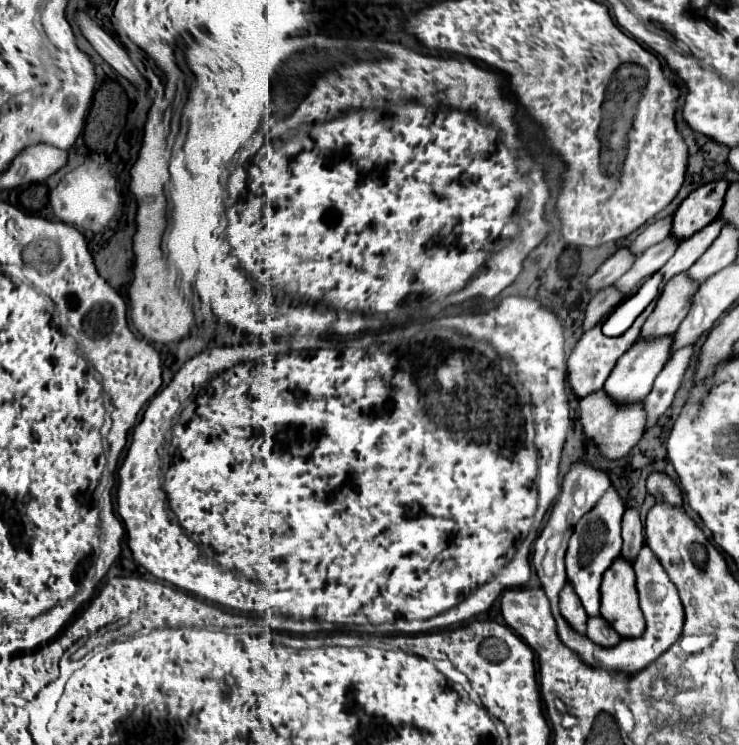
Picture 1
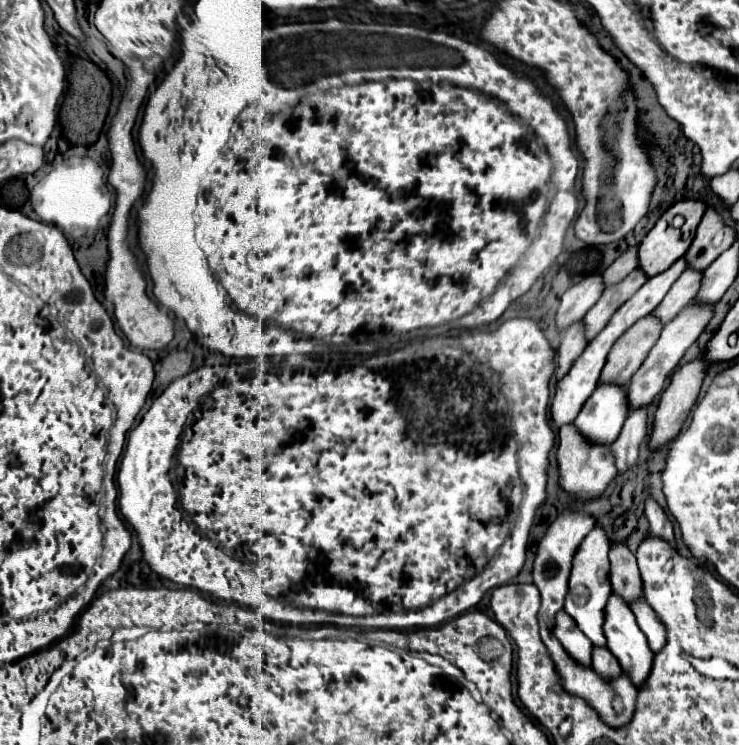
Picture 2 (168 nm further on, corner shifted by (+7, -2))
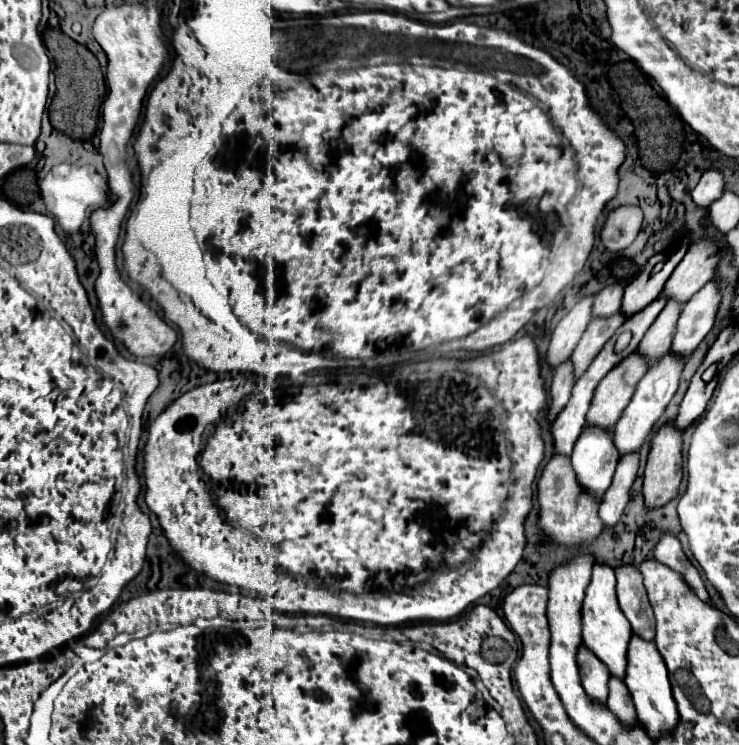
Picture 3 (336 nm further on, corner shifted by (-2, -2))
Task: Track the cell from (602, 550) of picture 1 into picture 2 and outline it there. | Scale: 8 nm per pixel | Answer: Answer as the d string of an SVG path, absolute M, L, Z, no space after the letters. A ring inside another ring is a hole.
M594 525L594 529L586 535L580 551L576 551L574 555L574 567L572 567L572 575L570 575L570 589L566 595L566 603L564 603L564 611L576 621L576 625L580 627L580 631L592 641L592 645L596 647L606 647L606 637L604 637L604 609L608 603L608 597L612 595L610 583L608 583L608 537L600 531L600 527Z

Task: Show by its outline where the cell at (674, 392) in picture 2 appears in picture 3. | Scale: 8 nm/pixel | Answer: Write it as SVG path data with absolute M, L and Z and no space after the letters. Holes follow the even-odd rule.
M671 419L663 423L651 439L643 481L643 495L649 509L661 507L677 495L681 483L681 435L675 419Z

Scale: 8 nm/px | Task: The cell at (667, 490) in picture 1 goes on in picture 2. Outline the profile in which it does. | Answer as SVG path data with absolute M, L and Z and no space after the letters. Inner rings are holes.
M652 499L646 501L646 513L644 515L650 523L650 535L658 537L658 539L664 539L672 547L676 547L674 533L672 533L672 523L670 523L670 519L666 517L666 513L662 511L662 507L656 501L652 501Z

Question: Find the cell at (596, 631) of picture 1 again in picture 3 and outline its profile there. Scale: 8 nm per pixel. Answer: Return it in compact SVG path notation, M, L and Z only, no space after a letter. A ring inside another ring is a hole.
M609 679L609 699L607 699L609 709L615 713L615 717L625 723L631 725L635 723L635 707L633 701L629 699L629 689L623 685L623 679Z

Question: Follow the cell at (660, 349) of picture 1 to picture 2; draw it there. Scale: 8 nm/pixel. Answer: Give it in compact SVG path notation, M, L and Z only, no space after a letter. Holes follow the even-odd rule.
M598 387L584 403L574 427L590 445L616 441L626 421L624 391L626 387Z

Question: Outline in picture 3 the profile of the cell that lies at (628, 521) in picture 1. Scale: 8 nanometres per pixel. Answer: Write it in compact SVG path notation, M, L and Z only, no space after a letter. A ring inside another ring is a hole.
M621 565L615 569L615 575L621 611L629 619L633 633L651 641L655 637L655 623L641 571L635 565Z

